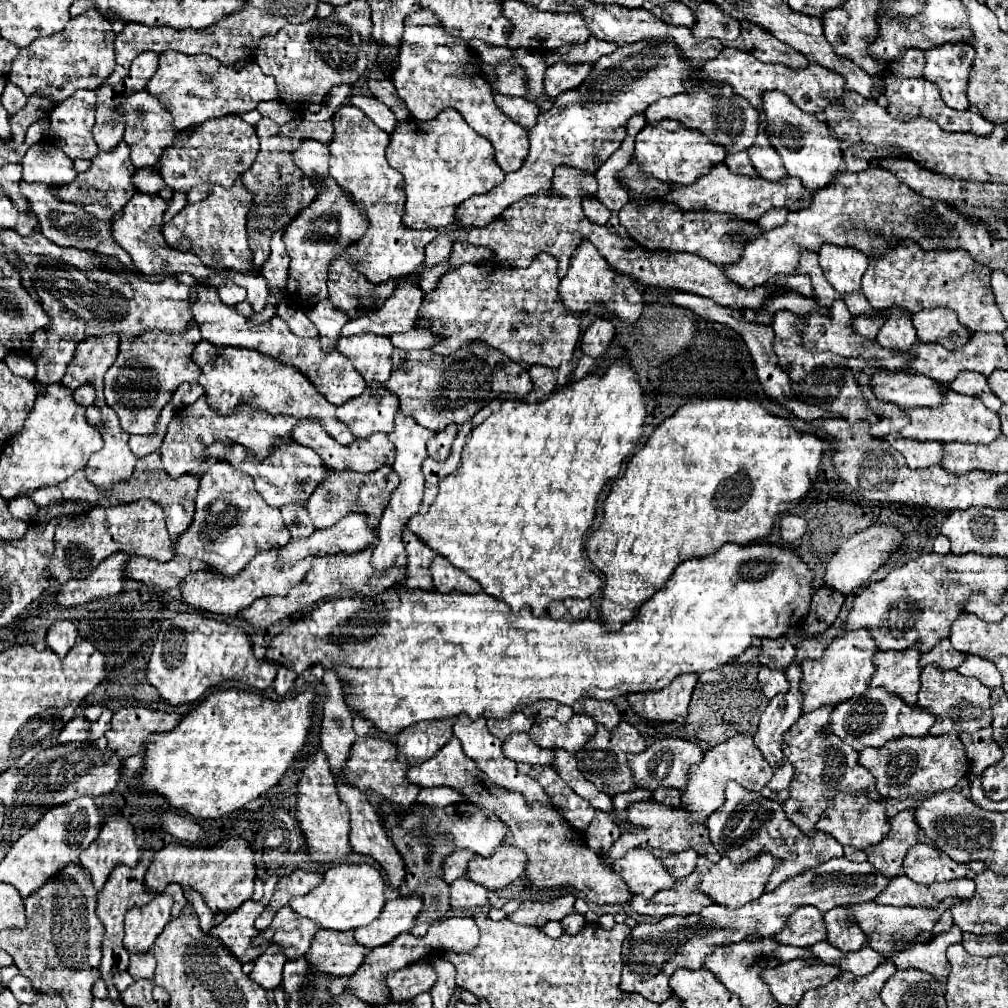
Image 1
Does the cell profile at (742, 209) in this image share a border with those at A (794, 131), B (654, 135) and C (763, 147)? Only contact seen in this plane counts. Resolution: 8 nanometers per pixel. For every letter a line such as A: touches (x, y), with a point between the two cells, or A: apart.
A: touches (800, 182)
B: touches (699, 176)
C: touches (771, 180)

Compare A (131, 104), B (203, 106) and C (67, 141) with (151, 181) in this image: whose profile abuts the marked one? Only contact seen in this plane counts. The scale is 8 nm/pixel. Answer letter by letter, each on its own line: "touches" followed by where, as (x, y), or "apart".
A: touches (144, 168)
B: apart
C: apart

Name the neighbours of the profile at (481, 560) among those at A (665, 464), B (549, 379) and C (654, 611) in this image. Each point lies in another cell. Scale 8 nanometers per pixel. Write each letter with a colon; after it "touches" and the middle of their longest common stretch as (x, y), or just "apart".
A: touches (591, 562)
B: touches (549, 394)
C: touches (511, 606)

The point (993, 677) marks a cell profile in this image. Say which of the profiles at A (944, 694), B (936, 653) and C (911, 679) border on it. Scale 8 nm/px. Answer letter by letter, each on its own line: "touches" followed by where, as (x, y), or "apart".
A: touches (974, 678)
B: touches (962, 663)
C: apart

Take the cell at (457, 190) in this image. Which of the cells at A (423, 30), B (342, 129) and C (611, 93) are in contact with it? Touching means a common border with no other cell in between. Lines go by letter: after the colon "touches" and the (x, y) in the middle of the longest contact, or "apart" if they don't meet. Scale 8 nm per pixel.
A: touches (470, 126)
B: touches (404, 191)
C: touches (476, 195)

